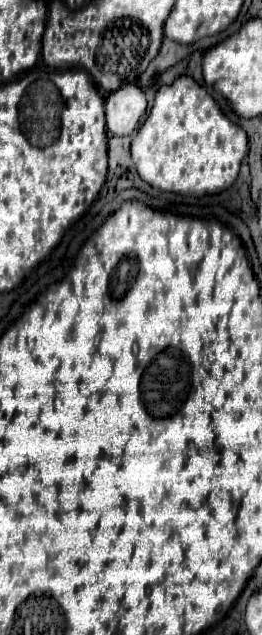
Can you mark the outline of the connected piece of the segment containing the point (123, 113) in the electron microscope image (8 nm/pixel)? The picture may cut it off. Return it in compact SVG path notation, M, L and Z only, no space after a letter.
M126 83L106 97L106 129L110 135L130 135L146 113L146 97L136 83Z

